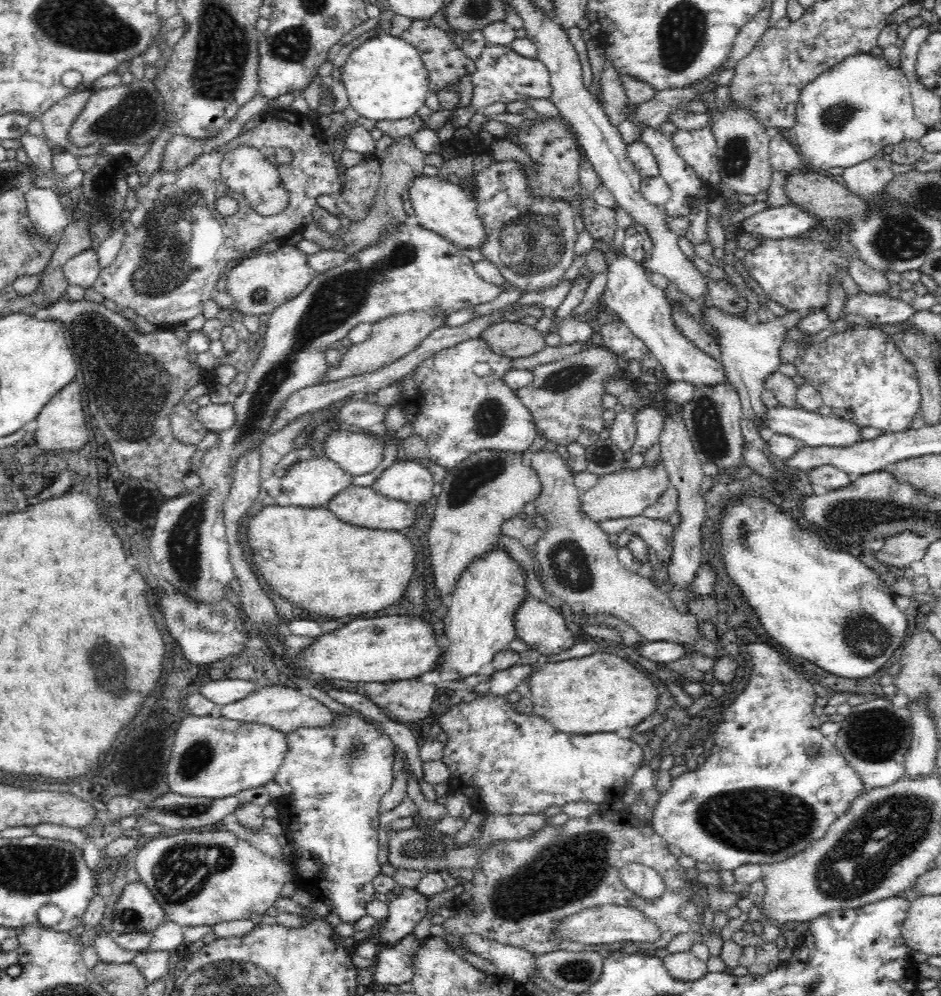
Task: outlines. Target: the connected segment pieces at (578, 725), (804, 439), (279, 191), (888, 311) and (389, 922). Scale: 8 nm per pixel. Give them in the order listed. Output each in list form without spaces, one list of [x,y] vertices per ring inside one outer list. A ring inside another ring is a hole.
[[[596,650],[595,653],[572,660],[548,662],[534,672],[527,679],[530,697],[533,702],[533,713],[550,721],[556,730],[568,734],[594,734],[594,732],[616,732],[620,728],[630,728],[642,722],[656,711],[659,697],[658,688],[654,682],[636,670],[635,665],[624,660],[624,655],[613,651]]]
[[[776,406],[767,408],[767,416],[765,417],[765,426],[775,434],[785,435],[796,438],[805,446],[845,448],[862,443],[861,430],[856,424],[846,422],[837,418],[833,414],[822,415],[817,412],[809,412],[798,408],[789,408],[784,406]]]
[[[236,146],[232,148],[220,162],[220,172],[226,185],[234,194],[242,195],[256,213],[262,216],[277,215],[287,209],[289,192],[282,183],[280,171],[276,164],[271,163],[257,148],[250,146]]]
[[[858,293],[846,301],[843,306],[845,314],[859,314],[871,323],[900,324],[907,320],[917,311],[908,303],[891,296],[871,295]]]
[[[402,888],[396,900],[389,903],[388,918],[381,921],[378,928],[384,947],[394,948],[406,936],[412,934],[428,913],[428,899],[415,889]]]

